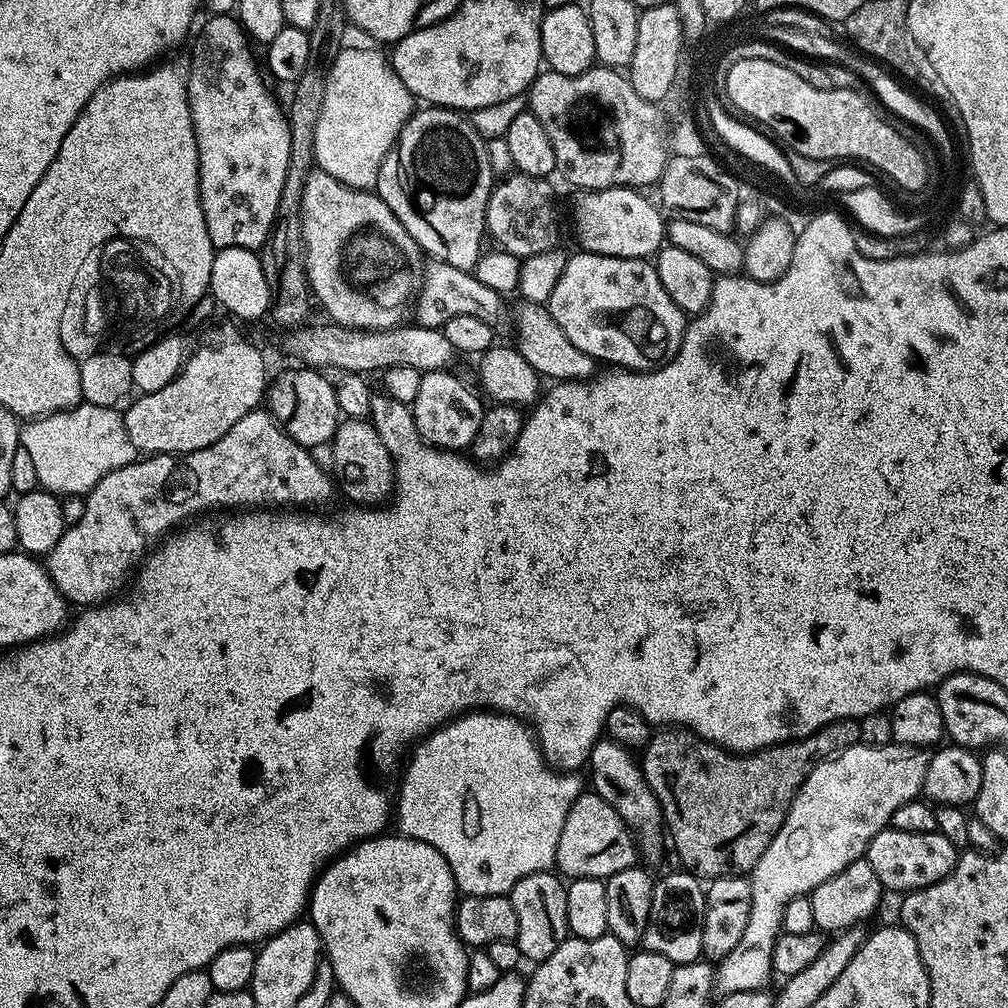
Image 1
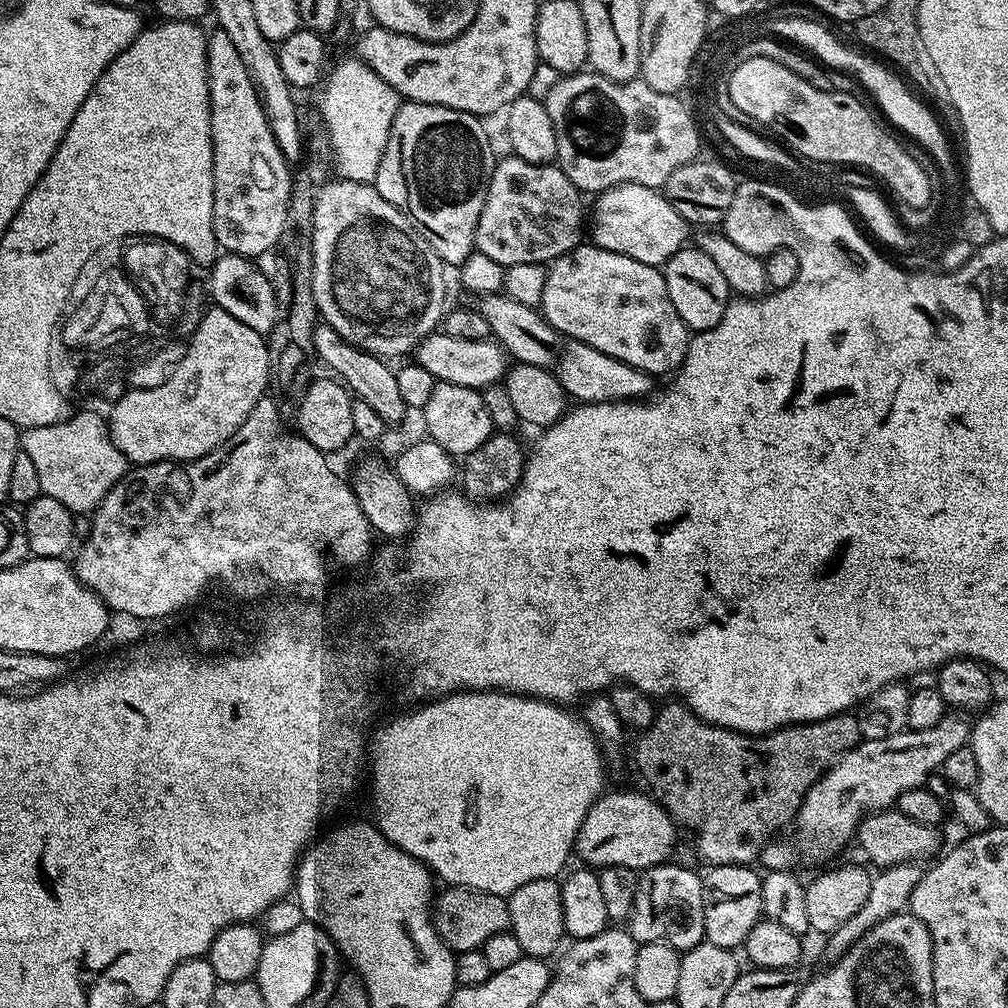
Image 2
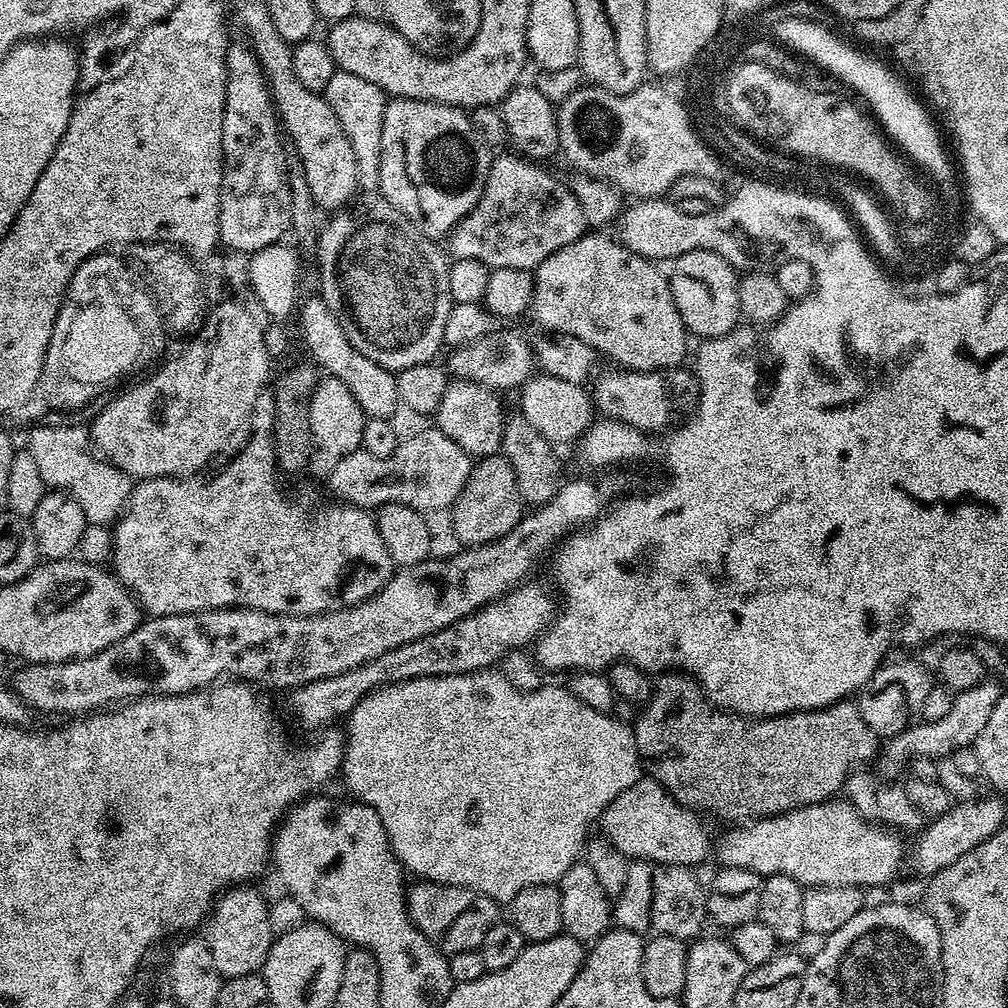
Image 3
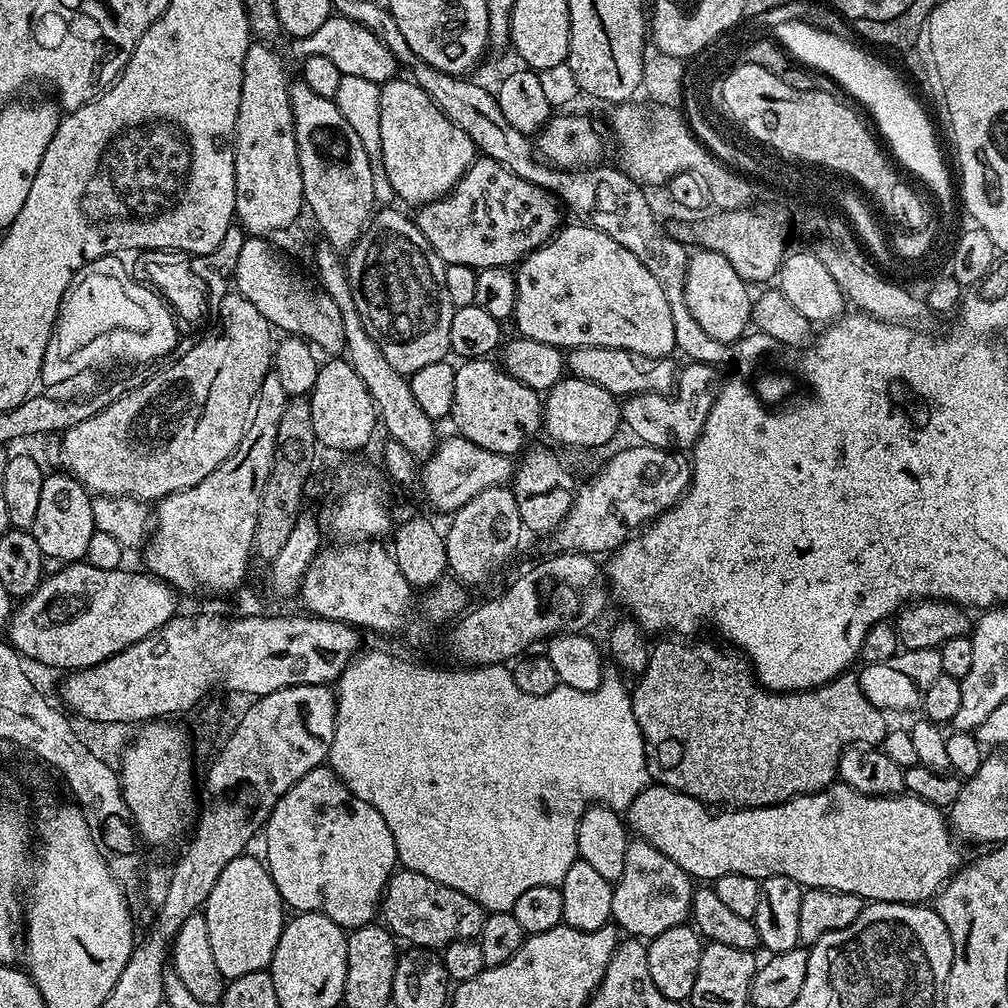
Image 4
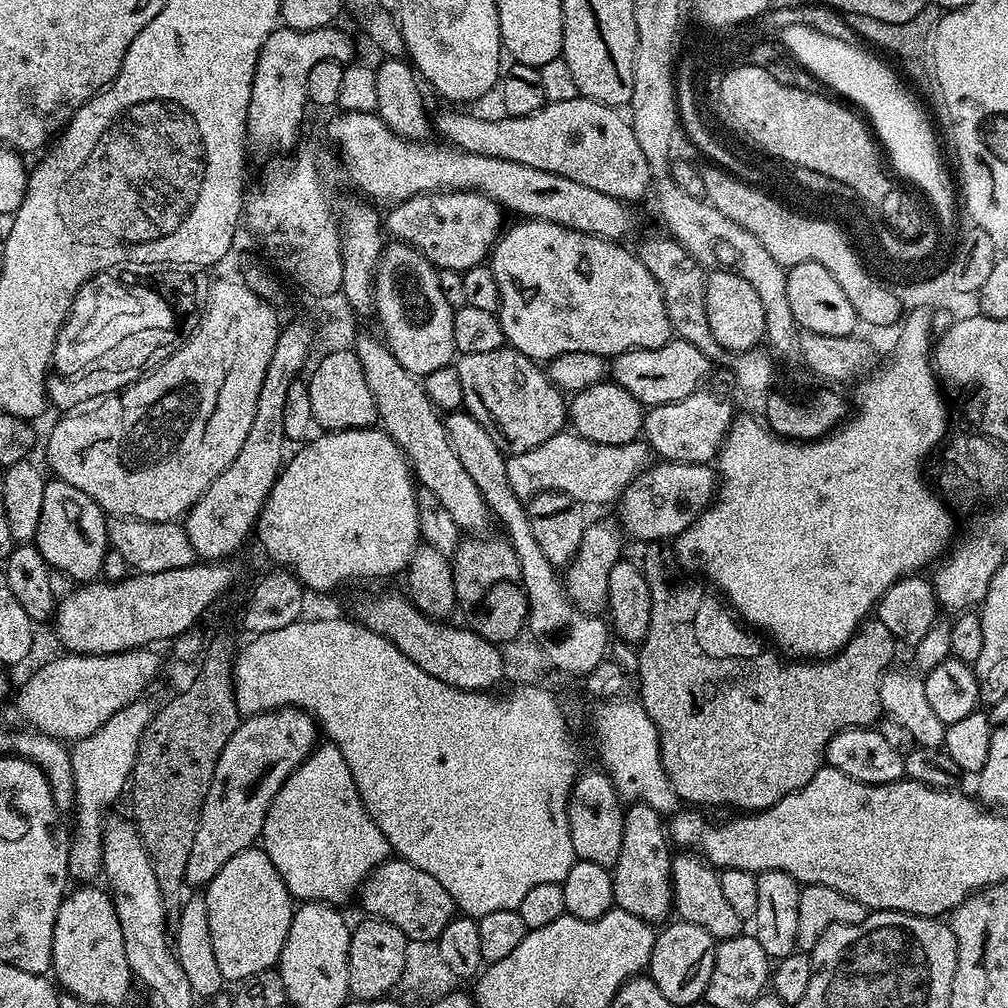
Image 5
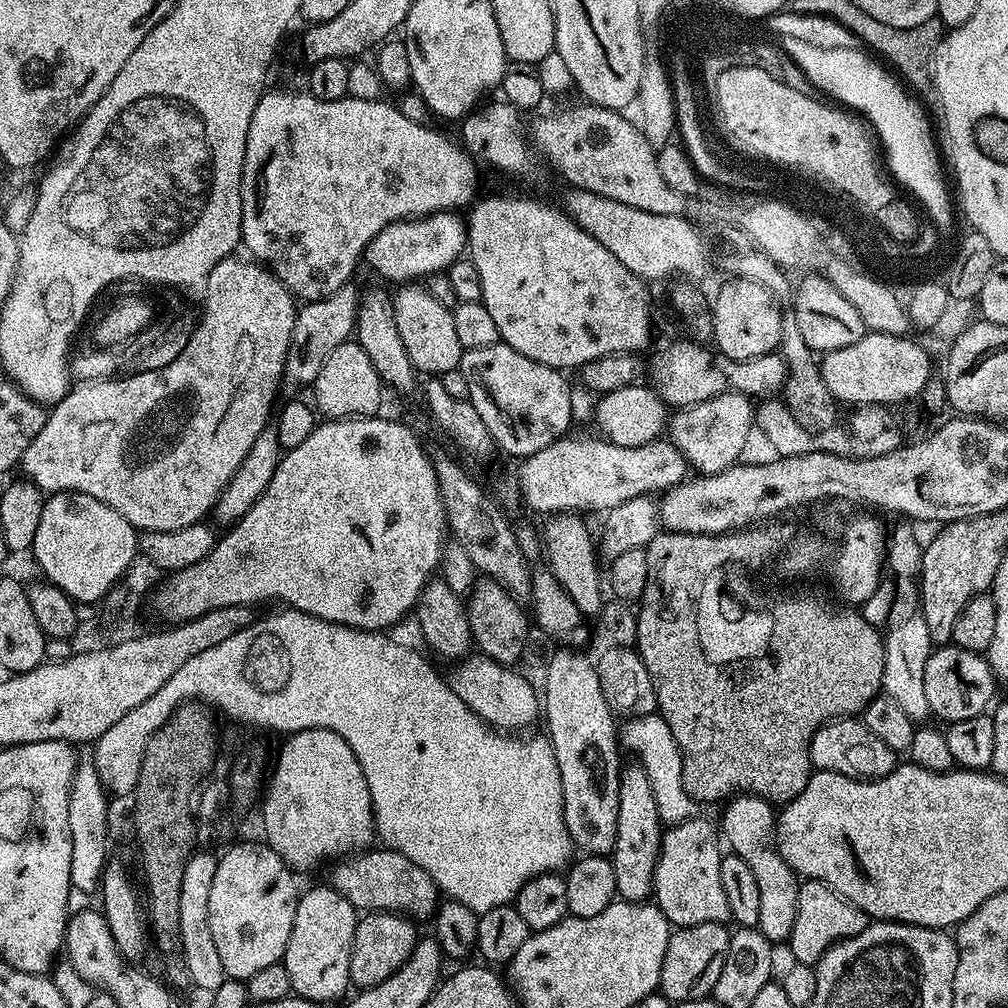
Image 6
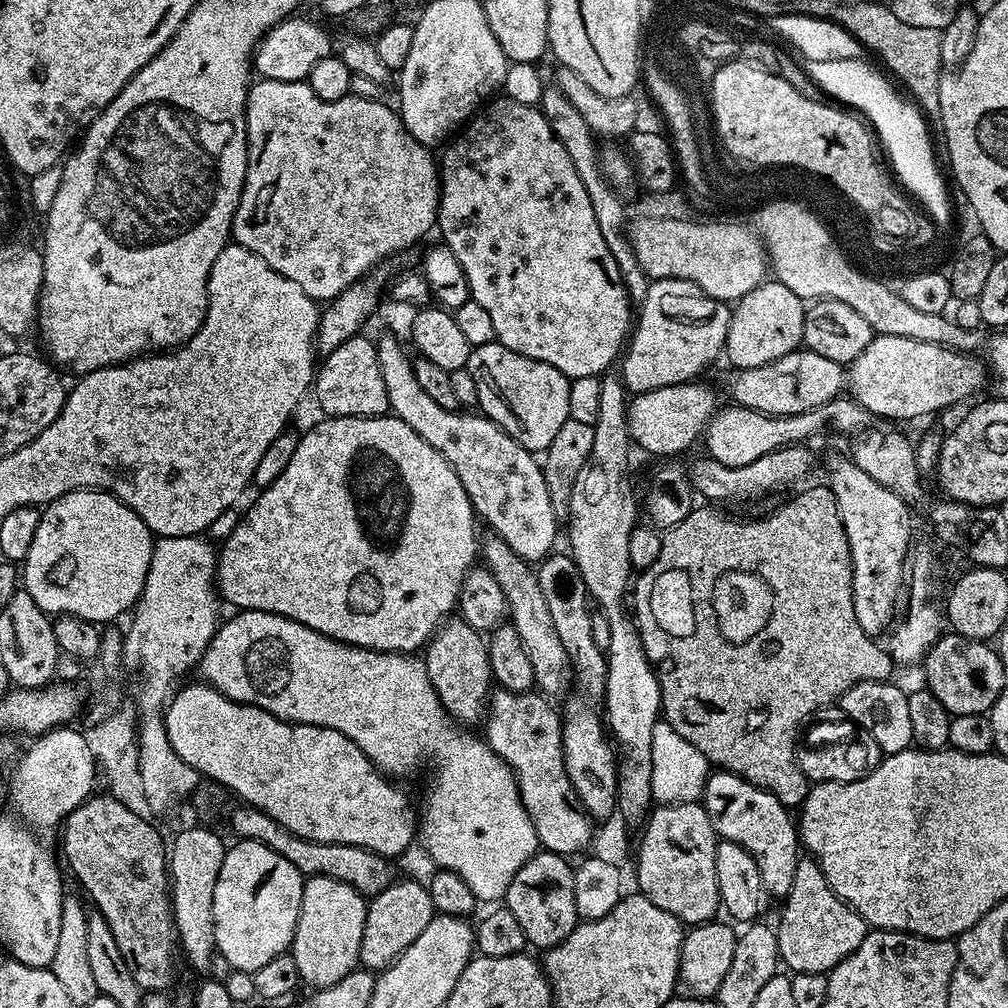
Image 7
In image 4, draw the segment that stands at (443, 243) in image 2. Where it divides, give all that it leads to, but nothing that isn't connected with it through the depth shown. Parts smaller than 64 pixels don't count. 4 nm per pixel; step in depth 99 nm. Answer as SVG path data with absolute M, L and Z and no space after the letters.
M393 78L380 85L380 105L382 106L382 150L379 163L390 178L390 186L397 197L408 204L419 206L429 204L436 199L446 196L467 173L467 170L478 157L478 149L431 98L424 93L411 79Z

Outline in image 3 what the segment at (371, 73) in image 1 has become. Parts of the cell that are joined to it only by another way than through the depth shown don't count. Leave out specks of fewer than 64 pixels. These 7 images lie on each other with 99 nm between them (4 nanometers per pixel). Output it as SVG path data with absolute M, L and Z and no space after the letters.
M337 70L330 78L330 86L322 94L330 102L330 110L342 122L350 146L354 146L354 158L358 162L358 182L365 193L372 194L380 187L380 147L382 146L382 118L388 105L389 97L374 82L358 78L353 72Z

